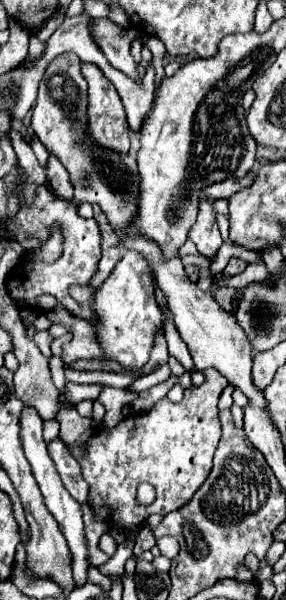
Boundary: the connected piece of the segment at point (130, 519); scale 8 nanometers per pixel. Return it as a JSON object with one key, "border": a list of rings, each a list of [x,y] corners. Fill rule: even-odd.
{"border":[[[216,369],[202,373],[204,383],[186,389],[178,405],[170,403],[170,399],[162,399],[148,413],[130,415],[112,431],[94,433],[86,453],[70,449],[72,455],[82,461],[82,475],[90,485],[90,507],[96,519],[138,531],[150,513],[170,513],[184,507],[206,481],[222,431],[218,397],[228,379]],[[140,483],[150,483],[158,491],[156,501],[148,507],[136,503],[136,487]]]}

